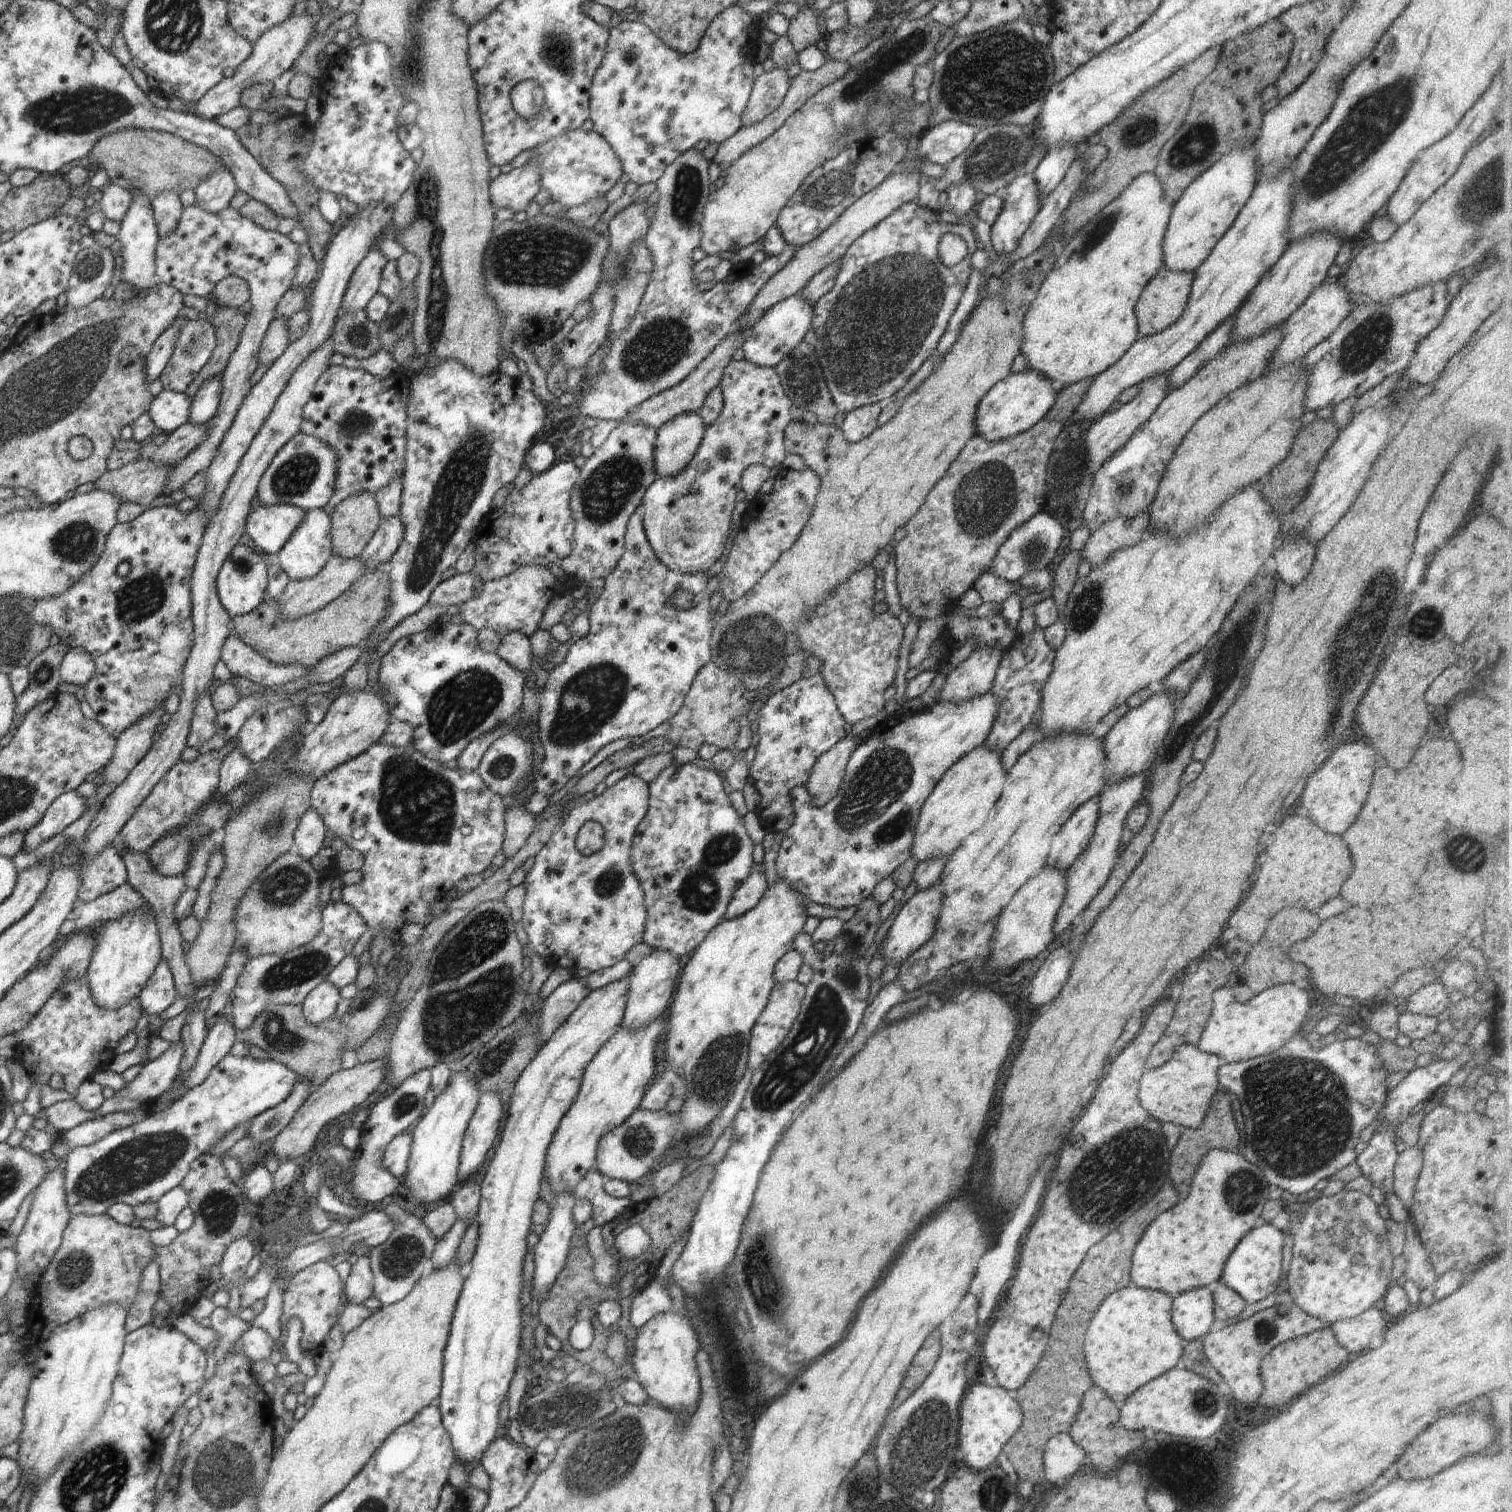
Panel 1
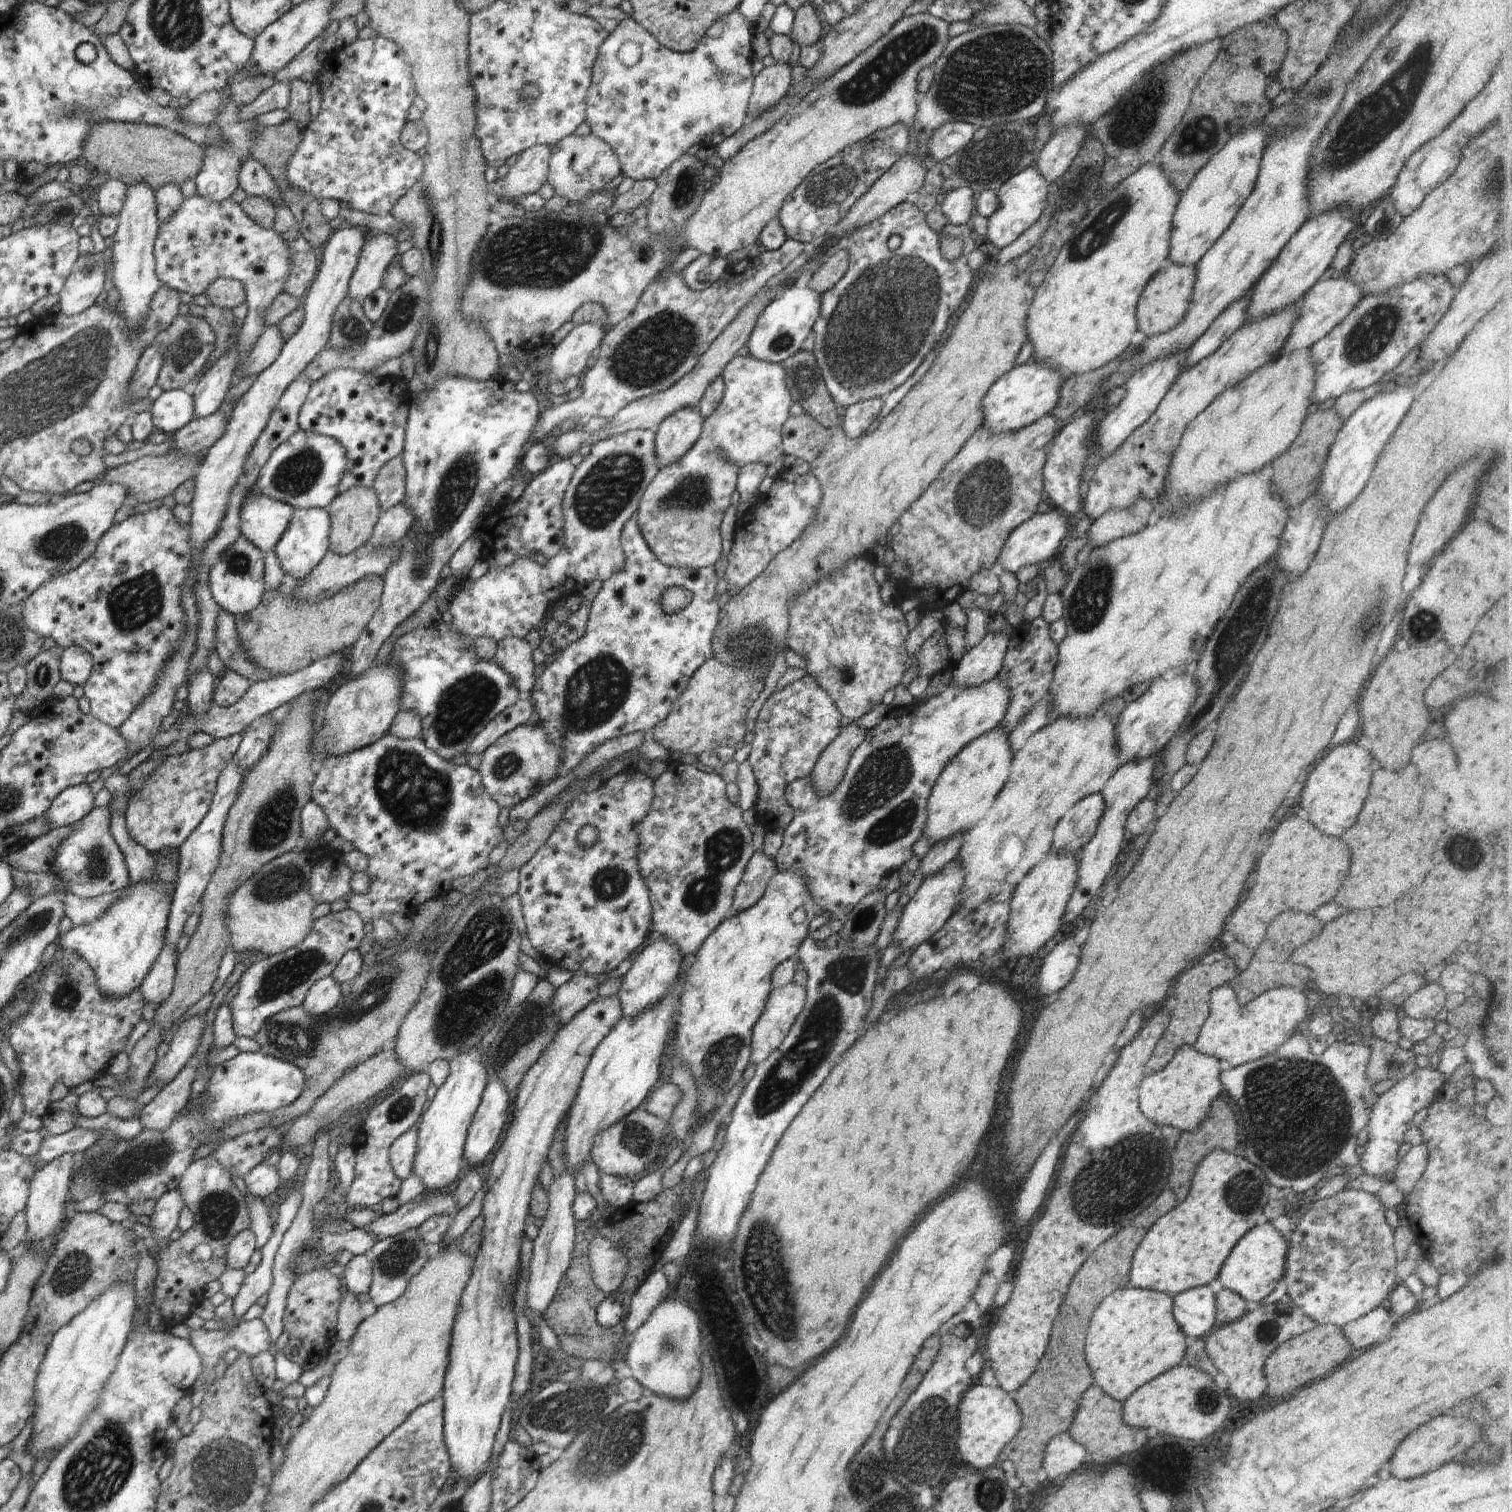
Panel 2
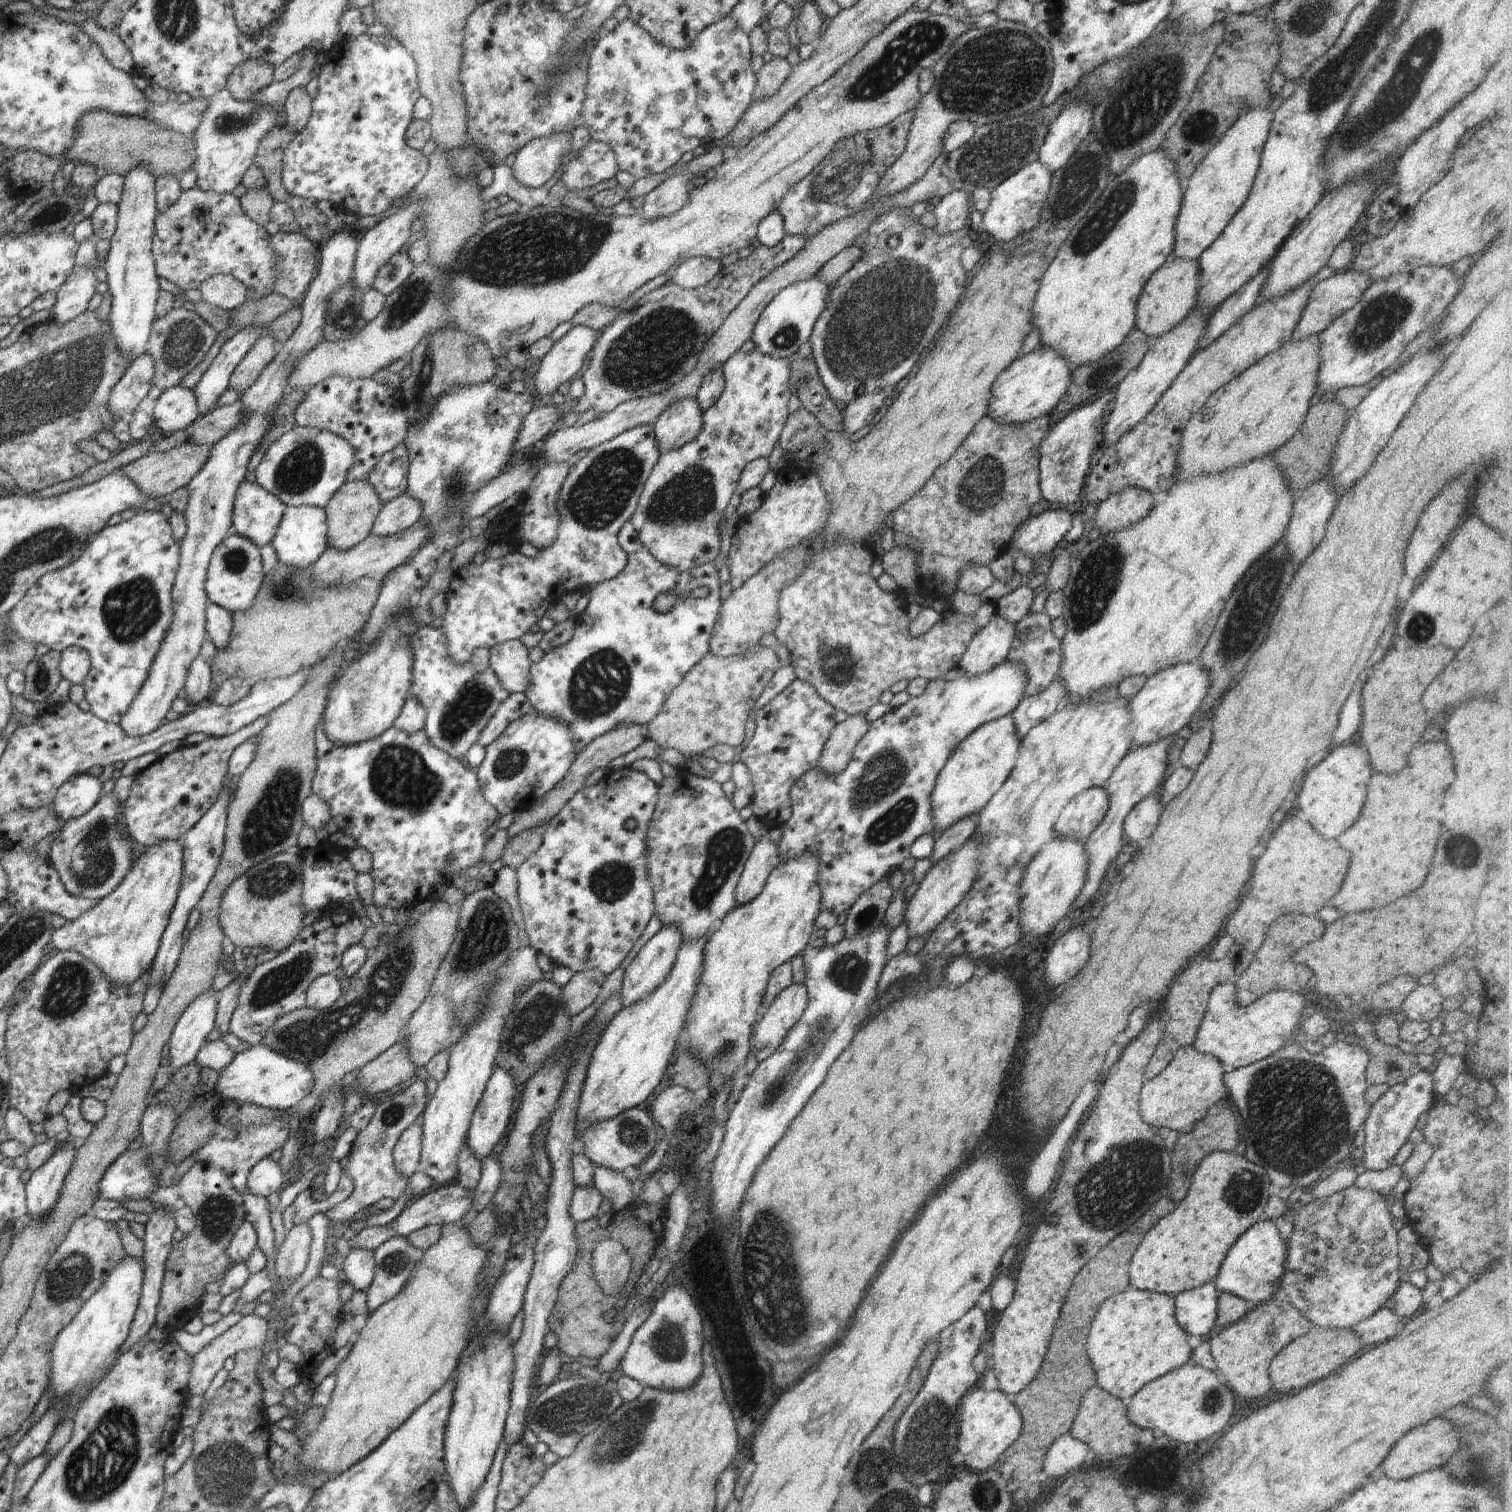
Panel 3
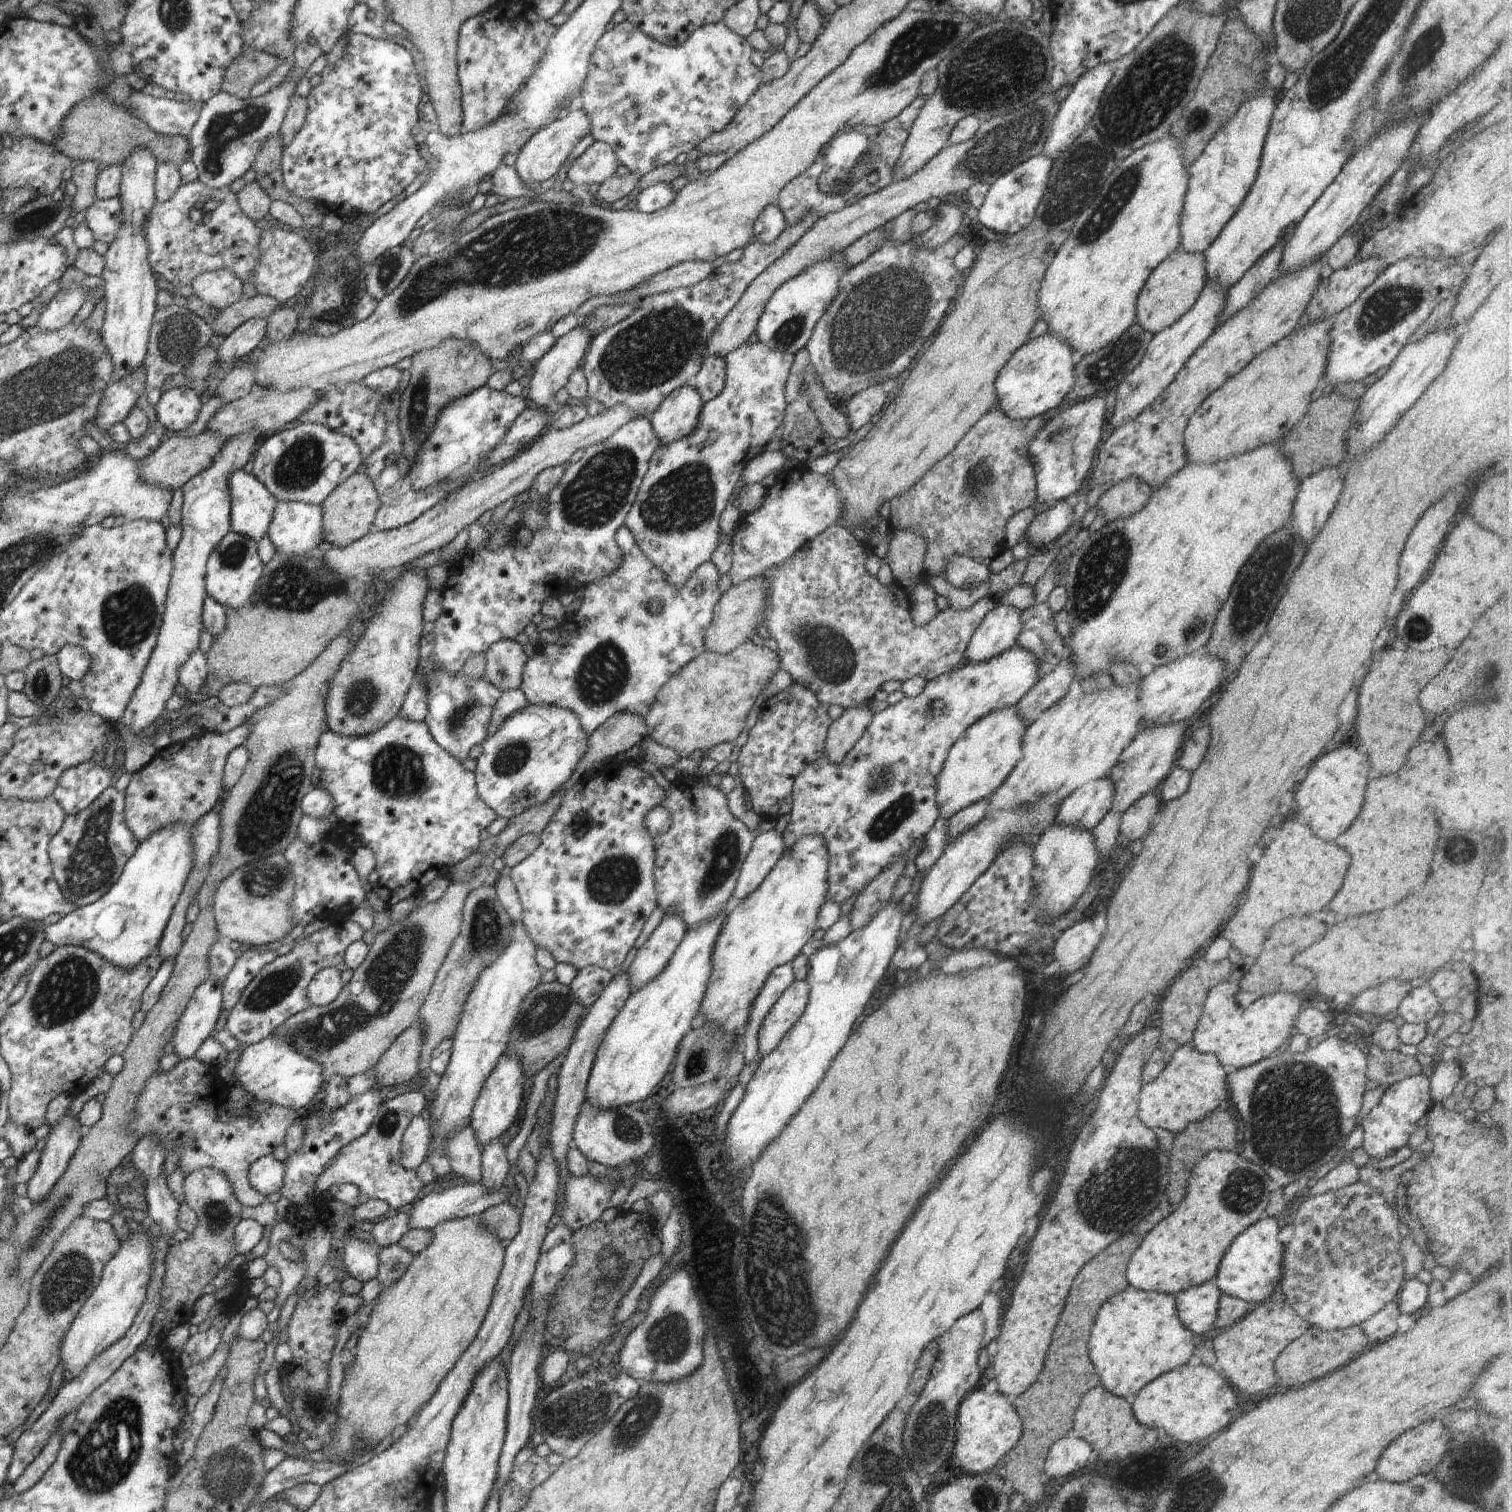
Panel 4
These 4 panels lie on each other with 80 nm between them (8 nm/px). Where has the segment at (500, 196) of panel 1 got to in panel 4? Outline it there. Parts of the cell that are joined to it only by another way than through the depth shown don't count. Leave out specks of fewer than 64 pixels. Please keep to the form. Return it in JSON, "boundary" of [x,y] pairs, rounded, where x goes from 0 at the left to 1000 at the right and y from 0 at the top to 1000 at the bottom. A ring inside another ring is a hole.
{"boundary":[[[378,71],[376,75],[373,76],[372,78],[366,79],[358,86],[356,86],[356,88],[353,89],[343,100],[343,104],[341,104],[341,108],[339,110],[345,120],[357,122],[372,115],[373,107],[382,93],[390,89],[390,85],[392,85],[392,81],[390,81],[389,75],[386,73]]]}

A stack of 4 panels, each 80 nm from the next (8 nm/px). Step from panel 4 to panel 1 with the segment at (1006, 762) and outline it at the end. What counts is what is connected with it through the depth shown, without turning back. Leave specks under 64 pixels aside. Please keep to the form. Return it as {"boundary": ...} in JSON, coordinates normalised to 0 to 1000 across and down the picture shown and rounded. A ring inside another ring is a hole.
{"boundary":[[[649,492],[638,499],[624,511],[610,532],[605,546],[603,566],[607,570],[628,567],[652,544],[655,535],[663,525],[665,514],[661,498]]]}

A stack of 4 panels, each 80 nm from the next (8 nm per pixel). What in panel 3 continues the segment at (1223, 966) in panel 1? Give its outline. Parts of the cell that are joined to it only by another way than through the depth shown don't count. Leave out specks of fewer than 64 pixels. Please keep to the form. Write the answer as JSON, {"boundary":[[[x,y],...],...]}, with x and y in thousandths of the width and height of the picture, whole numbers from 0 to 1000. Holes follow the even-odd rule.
{"boundary":[[[810,633],[806,636],[800,636],[798,634],[791,634],[786,642],[779,644],[775,649],[774,656],[769,661],[771,663],[771,668],[774,675],[771,676],[771,683],[764,693],[761,702],[758,704],[757,714],[766,712],[775,702],[776,696],[782,692],[788,691],[790,688],[793,679],[798,667],[798,663],[802,654],[806,651],[810,650],[817,644],[815,636]]]}

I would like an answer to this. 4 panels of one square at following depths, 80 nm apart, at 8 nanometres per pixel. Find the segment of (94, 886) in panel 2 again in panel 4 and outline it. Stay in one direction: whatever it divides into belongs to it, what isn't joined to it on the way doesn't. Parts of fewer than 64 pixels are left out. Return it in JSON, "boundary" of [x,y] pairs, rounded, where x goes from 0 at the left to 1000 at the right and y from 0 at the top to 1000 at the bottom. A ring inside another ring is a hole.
{"boundary":[[[73,520],[54,537],[44,539],[41,548],[33,556],[32,565],[36,581],[43,595],[50,601],[63,597],[73,589],[91,561],[92,556],[83,546],[82,536],[82,524]]]}

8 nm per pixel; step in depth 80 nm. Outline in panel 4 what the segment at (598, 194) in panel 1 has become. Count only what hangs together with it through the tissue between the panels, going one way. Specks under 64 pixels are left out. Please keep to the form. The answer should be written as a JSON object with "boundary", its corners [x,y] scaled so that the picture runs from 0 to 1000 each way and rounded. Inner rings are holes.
{"boundary":[[[394,93],[372,116],[376,117],[380,122],[398,122],[408,114],[409,110],[405,98]]]}

